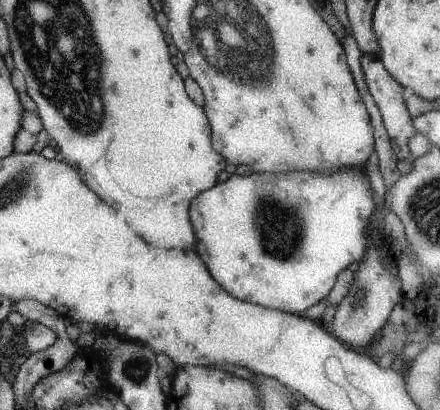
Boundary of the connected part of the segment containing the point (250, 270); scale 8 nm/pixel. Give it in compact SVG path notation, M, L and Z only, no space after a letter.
M349 168L349 170L337 170L333 174L321 174L321 172L281 172L281 174L251 173L249 176L236 175L229 176L225 182L219 182L219 186L213 186L211 190L205 190L195 198L195 206L191 206L191 222L195 222L195 234L199 234L199 246L197 254L207 262L207 270L211 270L211 276L215 282L223 287L233 298L250 302L269 309L280 310L285 313L298 313L305 308L313 306L315 303L327 296L331 286L335 284L335 276L347 268L351 262L359 263L365 254L365 230L369 226L369 218L373 212L373 190L369 184L369 178L365 176L363 168Z

